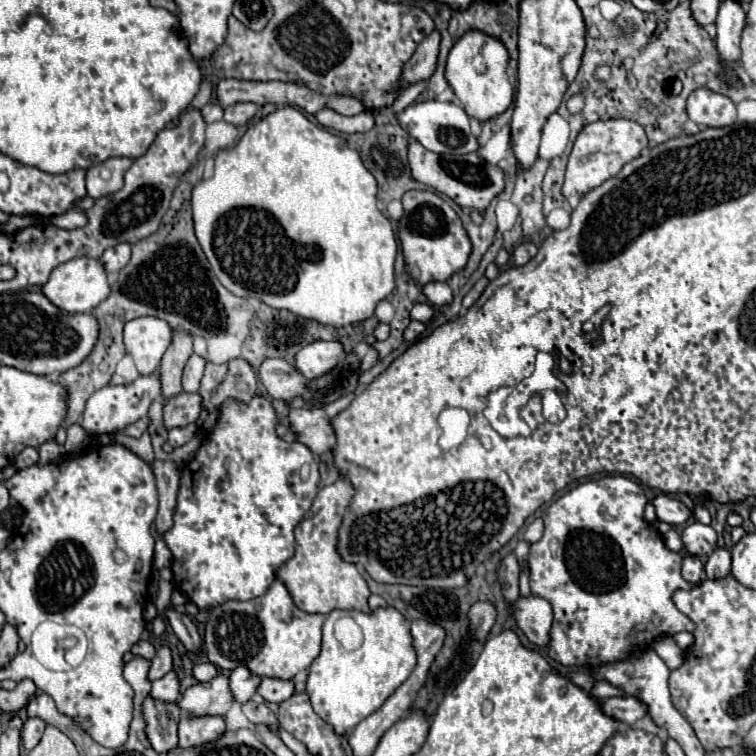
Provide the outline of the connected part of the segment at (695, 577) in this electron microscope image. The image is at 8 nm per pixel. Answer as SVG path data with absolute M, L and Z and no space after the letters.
M690 555L690 557L686 557L684 559L684 563L682 563L682 577L688 581L688 583L700 583L702 581L702 569L704 569L704 565L700 563L700 559L698 557L694 557L694 555Z

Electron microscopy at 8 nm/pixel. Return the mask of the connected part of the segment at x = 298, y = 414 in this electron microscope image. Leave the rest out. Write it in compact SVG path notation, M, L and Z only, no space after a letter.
M314 407L312 411L290 409L290 427L298 435L298 441L308 445L314 455L332 451L336 445L332 419L326 415L324 407Z

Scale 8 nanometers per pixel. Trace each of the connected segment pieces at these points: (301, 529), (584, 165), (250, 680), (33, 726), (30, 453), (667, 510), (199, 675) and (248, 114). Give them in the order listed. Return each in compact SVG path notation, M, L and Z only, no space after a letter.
M338 477L332 485L326 485L318 491L310 511L296 527L296 553L280 569L278 579L286 583L294 603L302 611L324 615L330 613L332 609L360 609L366 613L370 611L366 603L370 591L364 577L358 573L356 565L346 563L336 551L340 521L352 497L354 497L352 483L346 477Z
M606 119L606 121L594 121L588 123L576 137L574 147L568 157L566 177L562 185L562 195L570 197L572 193L588 193L590 189L602 185L606 179L618 175L618 171L636 159L642 149L648 147L648 139L644 129L630 119Z
M244 665L236 667L230 673L230 689L232 689L234 701L246 703L248 699L252 699L260 681L262 681L262 677L256 677L254 673L248 673L248 669L244 669Z
M28 717L26 719L24 729L22 729L22 745L26 751L36 747L36 743L40 741L40 737L44 733L44 727L46 727L46 723L40 717Z
M28 447L28 449L24 449L16 459L14 459L14 465L18 467L18 469L24 469L24 467L28 467L28 465L34 465L38 461L38 451L34 449L34 447Z
M658 495L654 499L654 507L656 507L656 515L660 521L666 521L670 525L680 525L686 523L692 517L692 511L678 499L670 497L670 495Z
M198 663L198 665L194 665L194 677L198 679L198 681L210 681L210 679L214 679L218 675L218 671L216 671L216 667L212 665L212 663Z
M236 103L228 109L224 109L224 121L232 123L232 125L244 125L254 117L256 109L258 107L252 105L252 103Z

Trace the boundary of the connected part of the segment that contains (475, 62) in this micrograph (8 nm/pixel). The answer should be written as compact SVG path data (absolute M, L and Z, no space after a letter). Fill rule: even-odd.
M468 31L452 47L452 53L448 55L448 61L446 61L446 81L452 87L458 101L462 103L464 111L476 121L484 123L504 113L510 107L514 91L508 81L506 67L508 67L506 47L498 39L488 37L480 31Z

